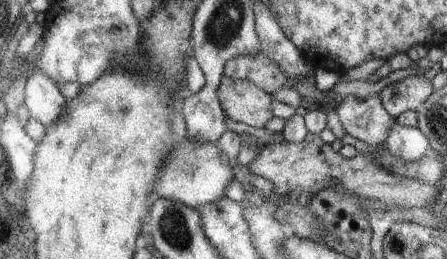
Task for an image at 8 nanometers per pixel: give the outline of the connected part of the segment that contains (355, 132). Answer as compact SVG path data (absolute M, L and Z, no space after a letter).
M349 94L340 104L333 104L346 133L367 145L384 144L396 121L385 111L378 94L367 98Z

